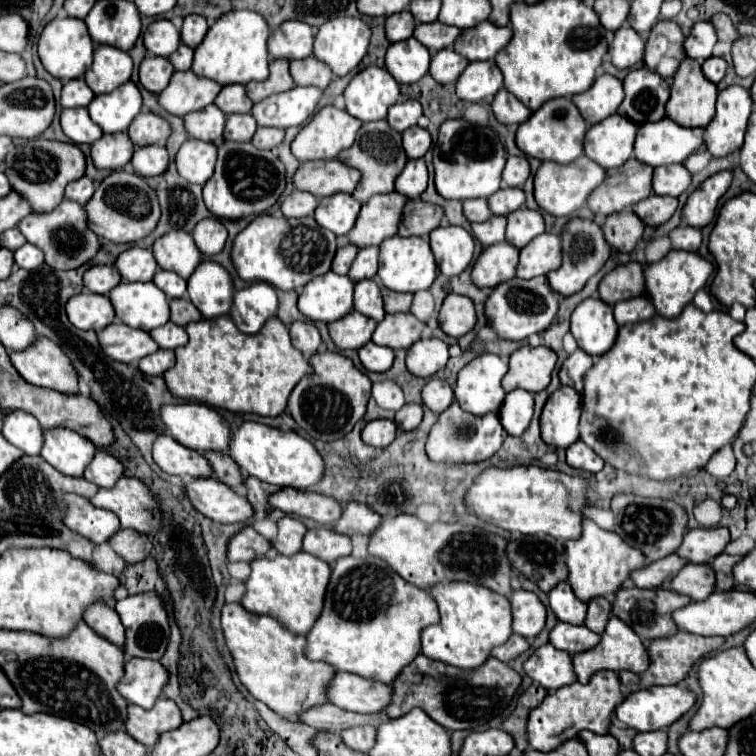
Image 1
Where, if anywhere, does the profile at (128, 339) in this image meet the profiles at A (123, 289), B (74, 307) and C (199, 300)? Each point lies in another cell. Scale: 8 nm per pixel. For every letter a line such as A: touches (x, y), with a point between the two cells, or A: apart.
A: touches (132, 326)
B: touches (105, 327)
C: apart

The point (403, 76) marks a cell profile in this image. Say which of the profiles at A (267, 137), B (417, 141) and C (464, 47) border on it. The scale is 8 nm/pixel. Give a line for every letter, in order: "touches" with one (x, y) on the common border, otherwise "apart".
A: apart
B: apart
C: apart

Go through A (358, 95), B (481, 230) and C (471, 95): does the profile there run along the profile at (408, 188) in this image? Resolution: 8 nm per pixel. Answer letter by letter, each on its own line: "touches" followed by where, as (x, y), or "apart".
A: apart
B: apart
C: apart

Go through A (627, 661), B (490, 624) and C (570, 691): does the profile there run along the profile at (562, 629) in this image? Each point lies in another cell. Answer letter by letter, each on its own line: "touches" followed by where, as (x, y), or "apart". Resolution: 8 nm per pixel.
A: touches (588, 648)
B: apart
C: apart

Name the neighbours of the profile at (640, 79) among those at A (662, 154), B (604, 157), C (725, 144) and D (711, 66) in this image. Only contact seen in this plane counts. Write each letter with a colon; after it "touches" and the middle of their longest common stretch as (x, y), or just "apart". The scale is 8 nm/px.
A: touches (652, 121)
B: touches (627, 118)
C: apart
D: apart

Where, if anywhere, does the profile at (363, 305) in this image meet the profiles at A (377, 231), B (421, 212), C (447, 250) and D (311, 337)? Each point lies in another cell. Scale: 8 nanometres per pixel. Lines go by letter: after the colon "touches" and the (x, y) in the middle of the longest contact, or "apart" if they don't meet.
A: apart
B: apart
C: apart
D: apart

